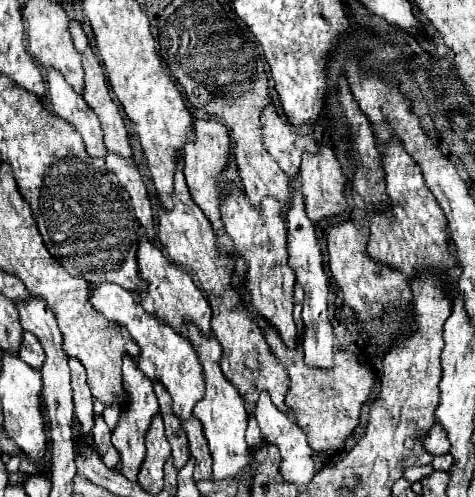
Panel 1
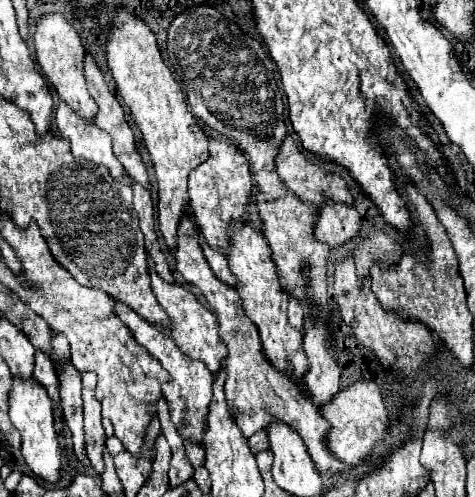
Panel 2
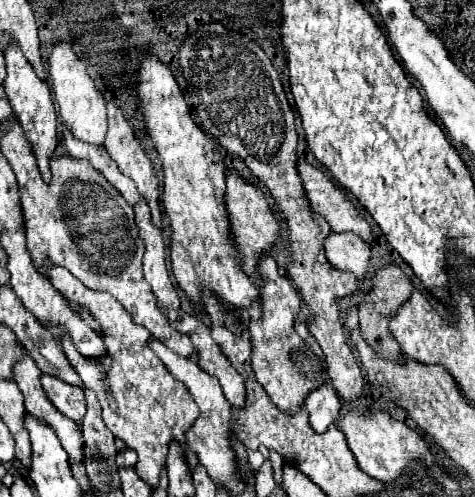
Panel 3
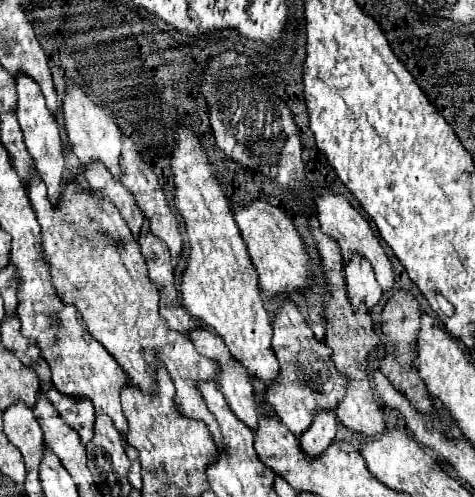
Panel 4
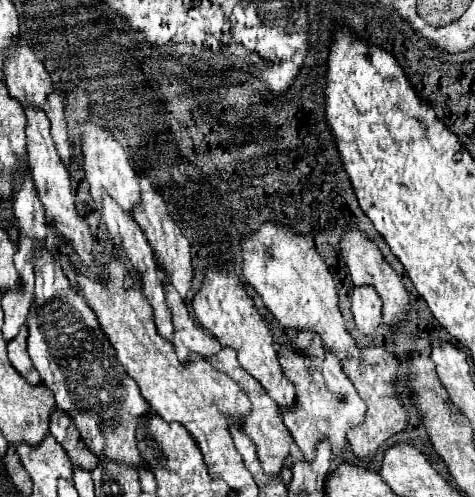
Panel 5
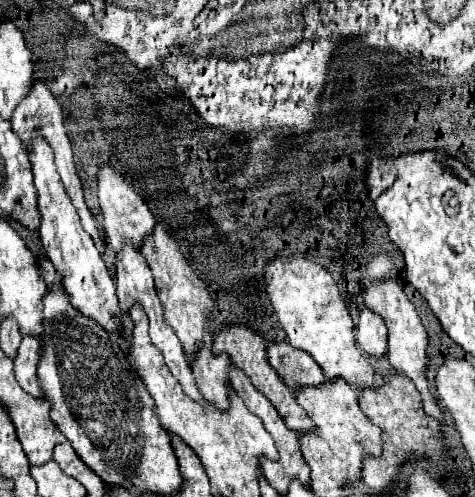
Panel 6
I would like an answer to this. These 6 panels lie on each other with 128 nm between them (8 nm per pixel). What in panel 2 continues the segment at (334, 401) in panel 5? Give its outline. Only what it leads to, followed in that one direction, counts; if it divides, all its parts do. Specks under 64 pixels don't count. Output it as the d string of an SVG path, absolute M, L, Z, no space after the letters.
M236 224L230 226L230 248L228 248L228 264L232 274L238 278L238 294L244 302L244 314L250 318L250 322L258 328L260 344L266 360L276 366L278 370L290 374L292 380L300 382L304 374L308 372L308 358L302 348L302 332L294 330L288 324L286 308L290 294L280 286L280 280L276 276L276 264L272 260L272 250L268 248L268 242L260 232L256 232L250 224Z

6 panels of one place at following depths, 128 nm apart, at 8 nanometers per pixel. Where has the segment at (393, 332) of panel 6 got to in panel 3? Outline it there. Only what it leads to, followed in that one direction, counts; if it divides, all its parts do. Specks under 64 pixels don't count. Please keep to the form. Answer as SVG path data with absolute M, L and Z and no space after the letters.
M298 160L298 172L312 210L330 224L332 232L354 232L366 244L374 242L370 224L358 214L350 198L340 192L340 188L332 184L332 180L322 170L314 168L306 160Z

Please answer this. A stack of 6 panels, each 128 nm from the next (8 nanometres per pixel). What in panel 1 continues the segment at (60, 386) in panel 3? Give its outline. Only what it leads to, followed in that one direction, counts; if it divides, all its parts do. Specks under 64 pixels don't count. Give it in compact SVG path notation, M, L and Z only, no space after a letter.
M24 332L24 344L20 348L20 360L24 360L28 366L42 370L44 364L44 350L40 346L40 340L32 332Z

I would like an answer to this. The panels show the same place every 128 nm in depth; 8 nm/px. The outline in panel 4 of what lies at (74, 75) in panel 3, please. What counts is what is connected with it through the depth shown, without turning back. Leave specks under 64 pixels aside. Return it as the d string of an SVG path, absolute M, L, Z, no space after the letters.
M68 84L66 96L64 96L64 120L66 120L66 134L70 140L72 152L78 156L82 166L90 166L94 162L104 164L116 180L122 178L120 170L120 154L122 154L122 132L116 126L116 122L108 116L108 112L100 106L96 106L78 86Z

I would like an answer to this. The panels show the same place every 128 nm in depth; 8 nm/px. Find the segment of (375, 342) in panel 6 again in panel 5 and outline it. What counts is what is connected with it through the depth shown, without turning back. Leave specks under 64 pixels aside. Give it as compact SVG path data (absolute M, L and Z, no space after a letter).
M356 286L352 292L352 314L354 322L360 334L370 336L376 332L376 328L382 324L382 304L380 296L372 292L372 288L360 288Z

